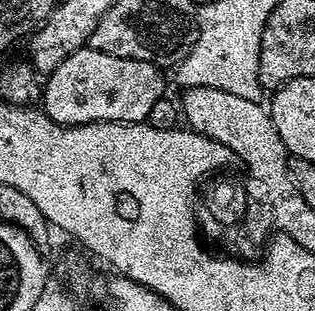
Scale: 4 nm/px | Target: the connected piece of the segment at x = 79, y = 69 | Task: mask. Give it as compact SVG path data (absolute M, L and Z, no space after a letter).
M82 48L67 57L42 85L42 109L60 125L89 125L99 121L147 122L154 103L165 96L160 66L138 59L122 59L97 49Z

